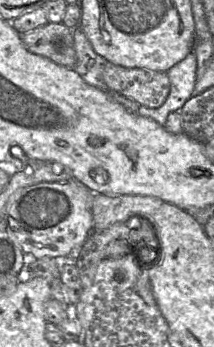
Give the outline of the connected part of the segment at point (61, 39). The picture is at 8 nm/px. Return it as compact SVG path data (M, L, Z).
M49 23L27 34L21 34L26 48L36 55L74 68L77 56L73 30L63 23Z

